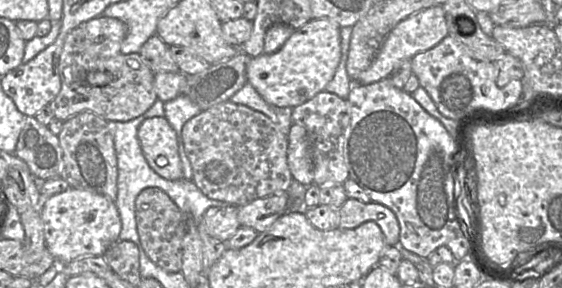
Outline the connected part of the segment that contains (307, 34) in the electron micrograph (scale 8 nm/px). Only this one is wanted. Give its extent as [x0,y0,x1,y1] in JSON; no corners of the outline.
[247,19,341,108]

